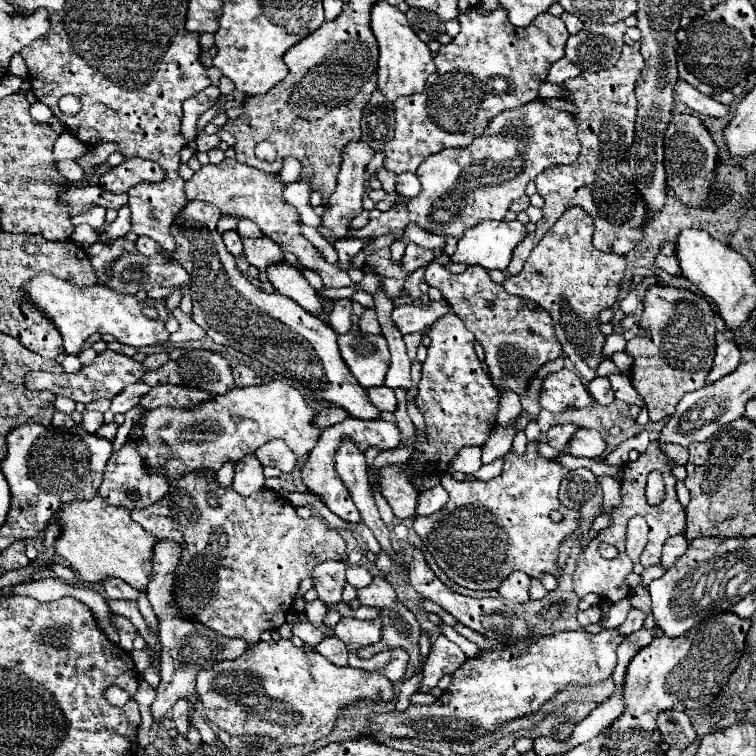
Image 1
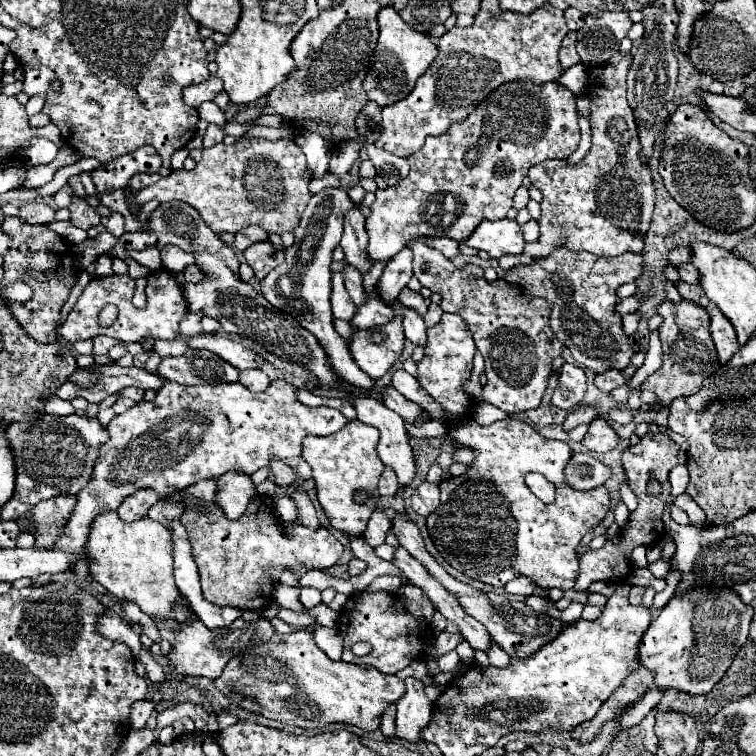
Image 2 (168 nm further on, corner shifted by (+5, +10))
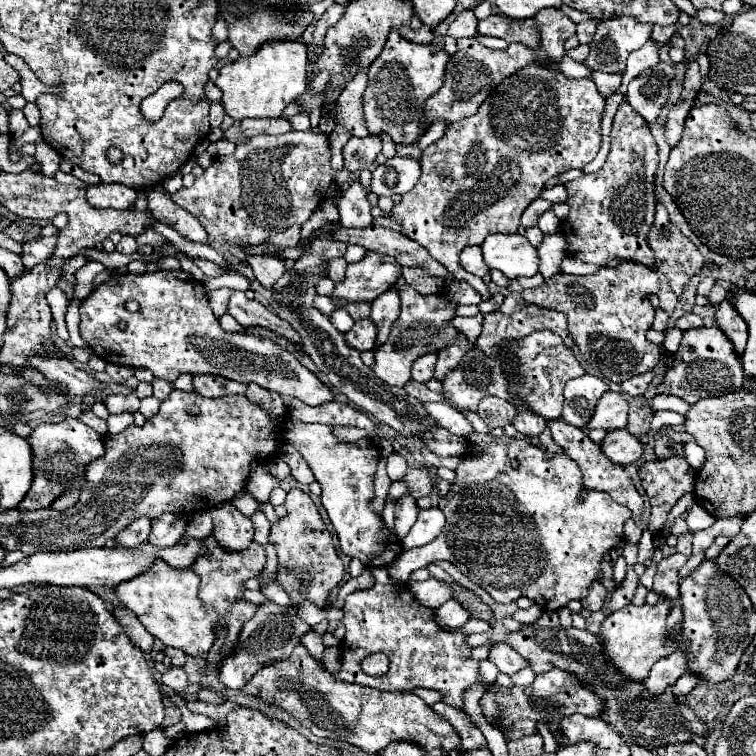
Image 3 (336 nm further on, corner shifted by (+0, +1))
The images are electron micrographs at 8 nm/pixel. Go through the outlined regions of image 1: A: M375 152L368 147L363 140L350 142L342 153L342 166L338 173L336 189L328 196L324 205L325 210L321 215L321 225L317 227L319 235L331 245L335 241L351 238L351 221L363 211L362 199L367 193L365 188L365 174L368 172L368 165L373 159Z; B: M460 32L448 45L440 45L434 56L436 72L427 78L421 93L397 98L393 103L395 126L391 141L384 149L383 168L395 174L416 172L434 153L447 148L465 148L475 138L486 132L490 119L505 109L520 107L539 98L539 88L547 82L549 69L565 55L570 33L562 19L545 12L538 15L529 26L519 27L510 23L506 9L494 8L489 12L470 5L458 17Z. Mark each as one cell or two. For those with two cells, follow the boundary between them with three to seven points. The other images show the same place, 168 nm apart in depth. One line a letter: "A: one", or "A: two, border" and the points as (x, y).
A: one
B: one

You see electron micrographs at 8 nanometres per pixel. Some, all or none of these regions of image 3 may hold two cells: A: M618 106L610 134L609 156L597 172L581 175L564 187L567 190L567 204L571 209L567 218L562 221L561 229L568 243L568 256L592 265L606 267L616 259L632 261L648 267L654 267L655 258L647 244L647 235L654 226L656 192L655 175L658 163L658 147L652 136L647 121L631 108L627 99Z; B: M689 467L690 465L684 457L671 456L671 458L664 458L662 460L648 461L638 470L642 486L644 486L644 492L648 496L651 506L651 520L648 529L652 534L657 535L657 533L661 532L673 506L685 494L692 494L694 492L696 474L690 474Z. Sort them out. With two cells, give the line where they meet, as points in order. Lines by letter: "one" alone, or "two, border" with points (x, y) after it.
A: one
B: one

